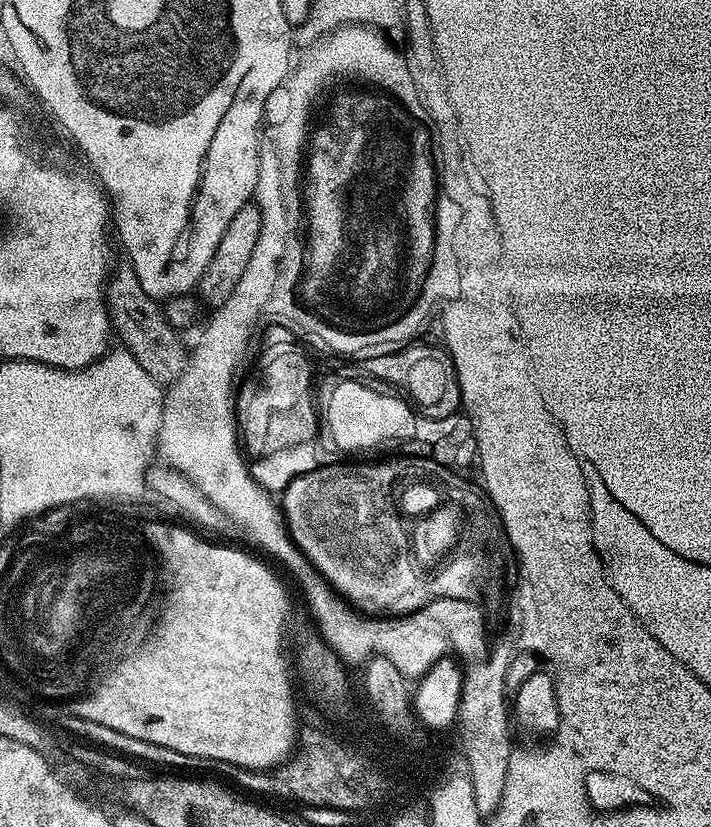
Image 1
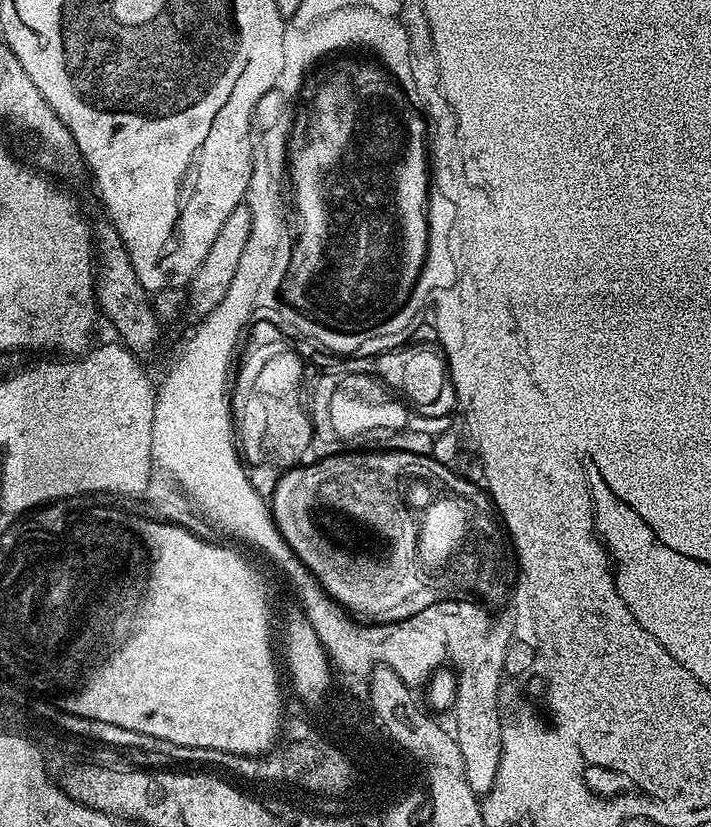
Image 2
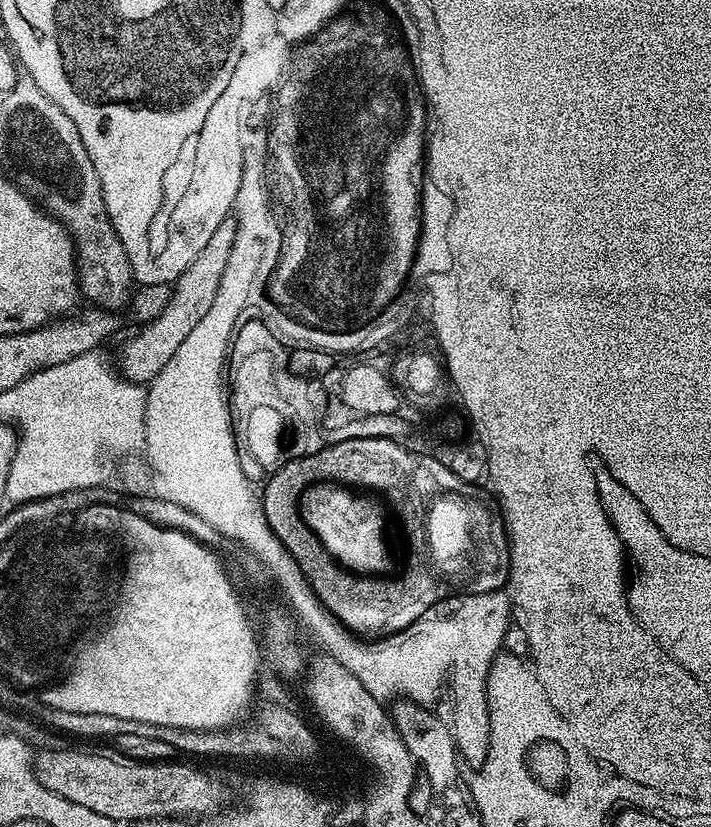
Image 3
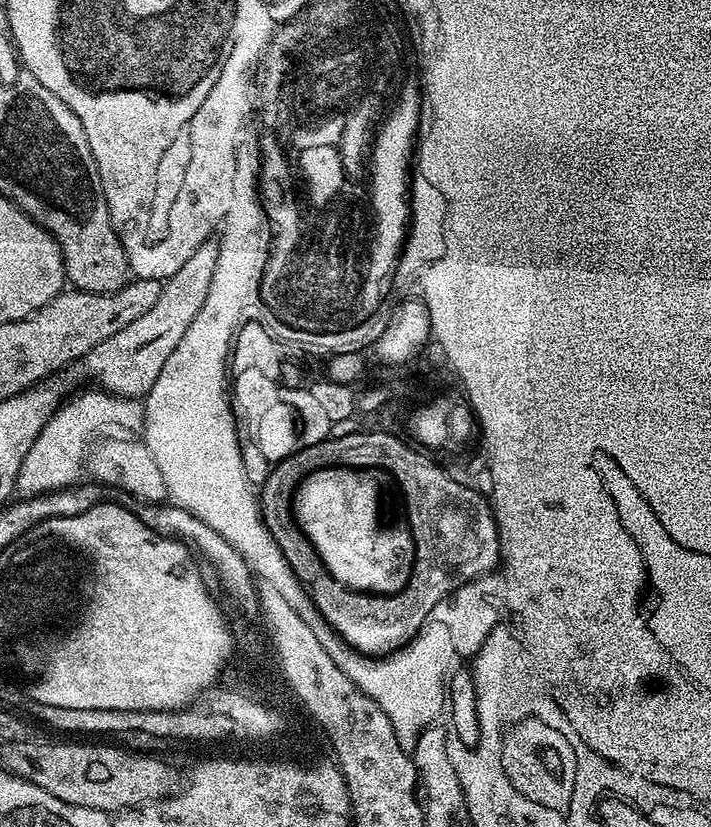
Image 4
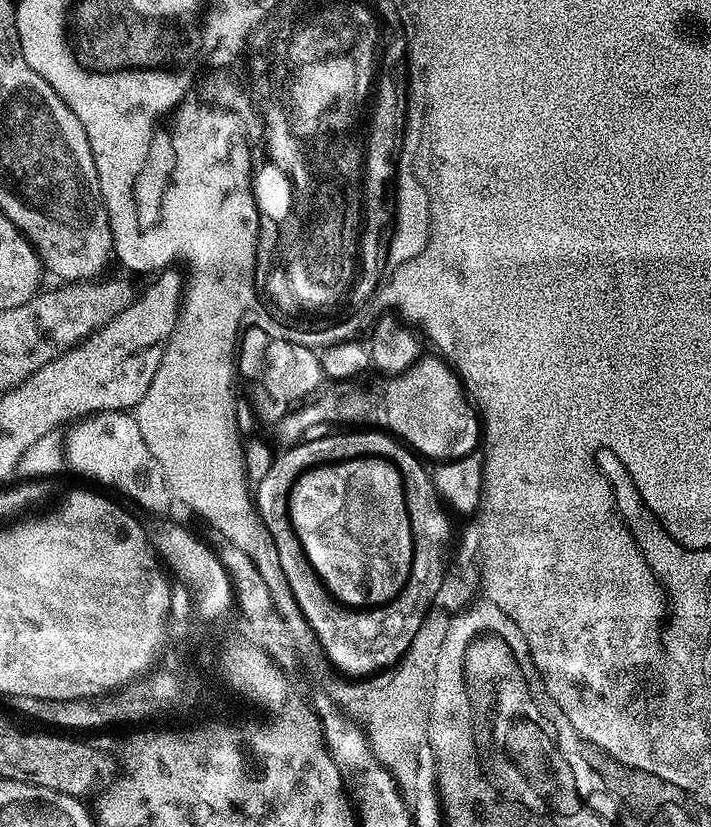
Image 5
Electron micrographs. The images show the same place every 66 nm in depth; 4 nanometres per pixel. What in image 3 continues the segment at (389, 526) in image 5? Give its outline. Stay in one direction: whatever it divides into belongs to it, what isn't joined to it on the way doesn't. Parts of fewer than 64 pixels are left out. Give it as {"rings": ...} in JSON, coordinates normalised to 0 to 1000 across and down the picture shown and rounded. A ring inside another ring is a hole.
{"rings":[[[442,585],[423,600],[422,620],[447,652],[484,687],[508,695],[539,695],[549,684],[543,636],[536,614],[522,601],[506,602],[482,586]]]}

